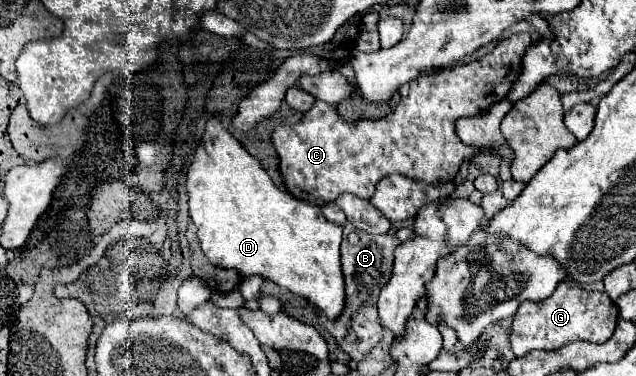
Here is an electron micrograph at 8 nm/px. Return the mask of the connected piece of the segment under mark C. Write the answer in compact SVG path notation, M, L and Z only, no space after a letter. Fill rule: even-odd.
M518 33L502 39L496 49L476 61L418 77L410 83L408 97L402 97L382 119L348 123L338 115L336 107L316 99L298 125L282 125L272 133L286 189L298 199L324 205L346 191L372 199L378 181L394 173L434 187L448 183L450 177L460 175L464 159L474 159L482 153L478 147L462 145L454 131L456 121L488 111L510 93L530 45L530 35Z

